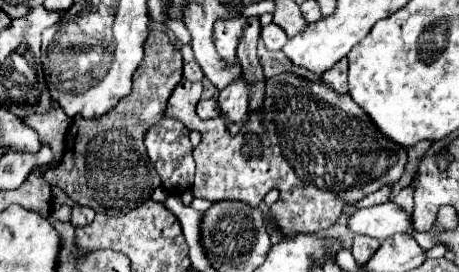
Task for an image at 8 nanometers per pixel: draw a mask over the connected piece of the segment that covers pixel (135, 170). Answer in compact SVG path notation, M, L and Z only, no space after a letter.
M152 31L144 43L144 59L134 73L132 93L120 99L120 103L100 119L80 119L80 117L72 119L66 139L66 155L54 171L42 175L44 181L48 181L50 185L58 185L70 195L72 201L76 201L78 205L92 207L96 213L122 215L128 213L130 209L140 207L146 199L150 199L154 189L160 187L160 175L156 175L156 169L152 167L152 163L148 163L148 153L144 147L144 131L148 131L152 123L158 123L164 117L164 107L168 103L168 97L180 81L182 81L180 51L176 49L176 45L170 43L166 33Z

